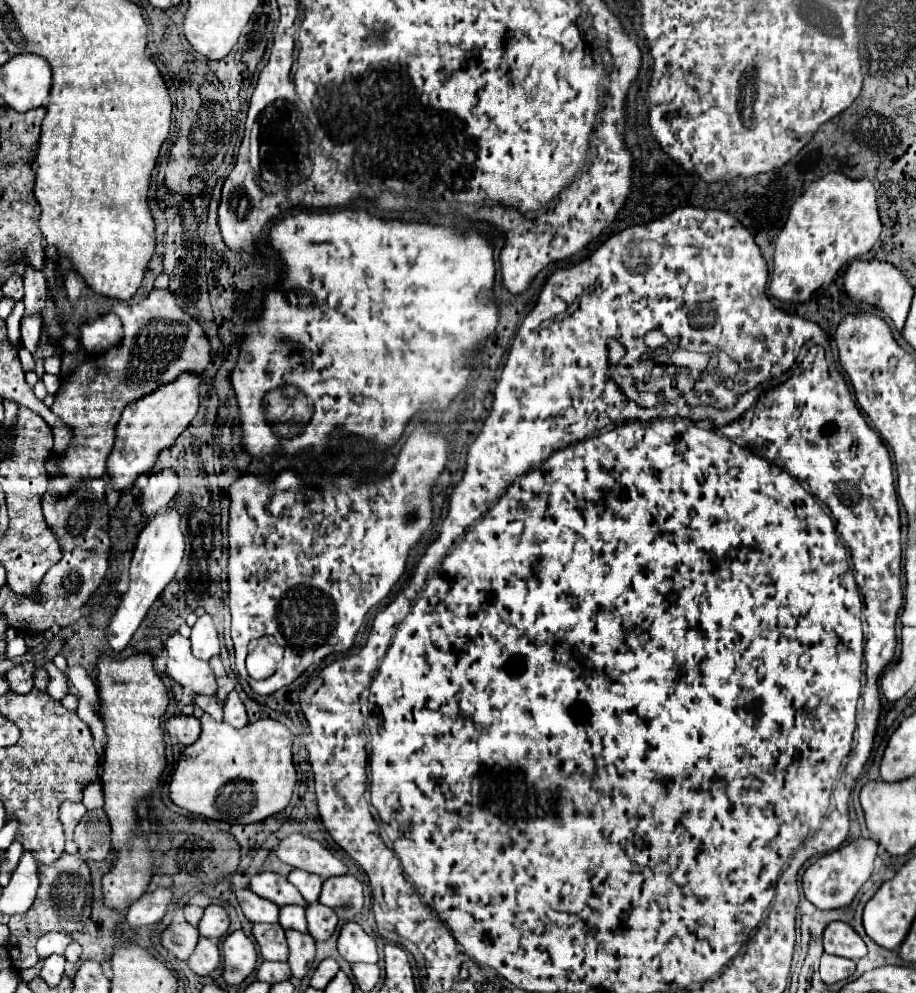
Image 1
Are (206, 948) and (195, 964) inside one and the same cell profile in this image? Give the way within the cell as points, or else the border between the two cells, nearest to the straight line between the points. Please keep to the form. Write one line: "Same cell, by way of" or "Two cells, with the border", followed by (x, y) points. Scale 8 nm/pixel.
Same cell, by way of (199, 956)

